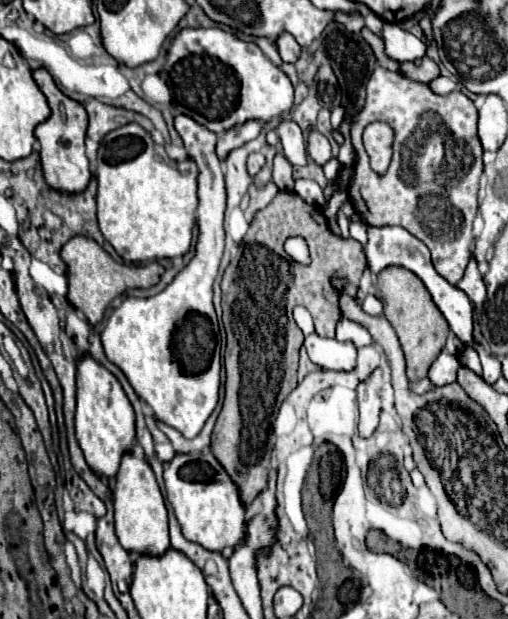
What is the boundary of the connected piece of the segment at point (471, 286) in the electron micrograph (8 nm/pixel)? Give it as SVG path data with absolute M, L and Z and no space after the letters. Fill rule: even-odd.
M470 260L468 262L468 268L466 268L466 274L464 278L456 284L456 288L462 288L462 292L466 292L466 296L470 298L470 302L474 304L474 310L480 312L482 310L482 304L486 300L486 286L482 282L482 276L476 268L476 260Z

